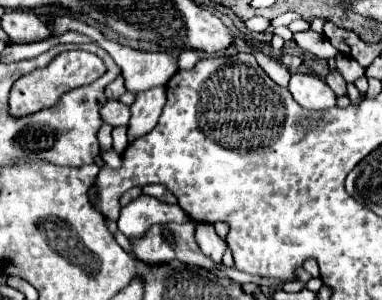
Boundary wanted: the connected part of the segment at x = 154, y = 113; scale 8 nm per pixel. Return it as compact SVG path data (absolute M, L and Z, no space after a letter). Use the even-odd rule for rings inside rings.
M153 87L137 95L135 103L131 105L131 119L127 125L129 143L147 135L157 125L165 101L165 87Z

